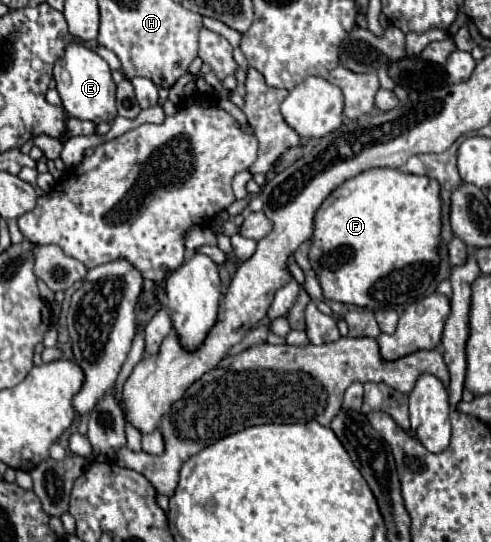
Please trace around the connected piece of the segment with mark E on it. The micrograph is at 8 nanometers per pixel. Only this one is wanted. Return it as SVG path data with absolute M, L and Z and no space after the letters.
M72 42L66 48L66 54L56 62L54 66L54 80L56 80L56 90L62 98L64 110L78 120L90 120L90 122L112 122L116 114L116 84L112 82L110 68L106 60L102 60L96 52L84 48L78 42Z

